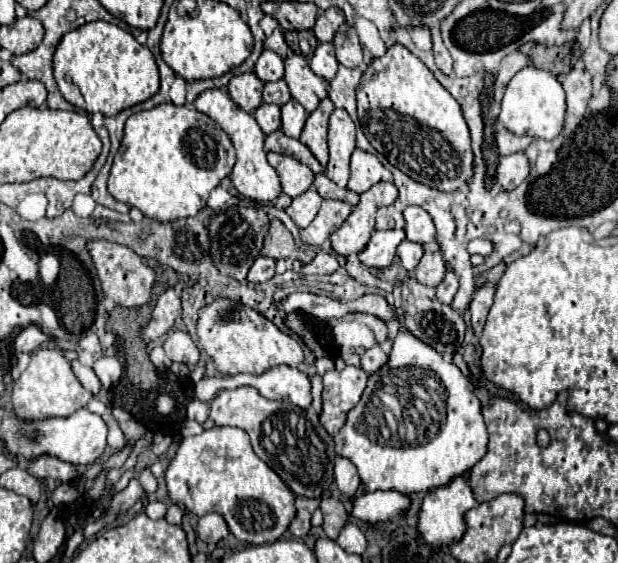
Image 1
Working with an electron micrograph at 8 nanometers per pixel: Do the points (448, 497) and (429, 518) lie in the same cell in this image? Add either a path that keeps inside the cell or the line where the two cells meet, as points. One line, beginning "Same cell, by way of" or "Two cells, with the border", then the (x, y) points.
Same cell, by way of (438, 505)

